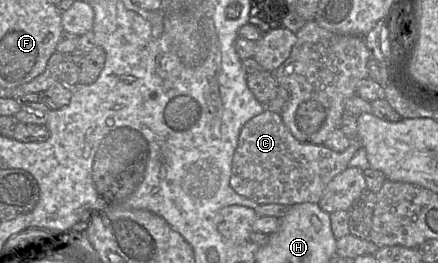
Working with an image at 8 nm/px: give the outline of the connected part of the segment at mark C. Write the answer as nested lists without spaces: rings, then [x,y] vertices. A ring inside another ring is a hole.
[[[265,110],[242,128],[233,156],[230,186],[238,195],[257,204],[277,204],[287,208],[302,203],[318,203],[326,185],[349,166],[353,155],[362,148],[360,141],[351,141],[343,152],[335,152],[324,145],[302,144],[297,141],[282,121],[280,114]]]

